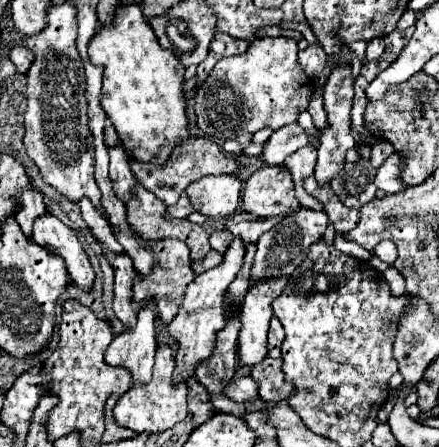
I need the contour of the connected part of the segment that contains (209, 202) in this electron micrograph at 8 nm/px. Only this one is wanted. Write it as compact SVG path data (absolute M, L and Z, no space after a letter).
M207 175L185 190L195 211L209 217L225 217L237 211L241 181L235 175Z

